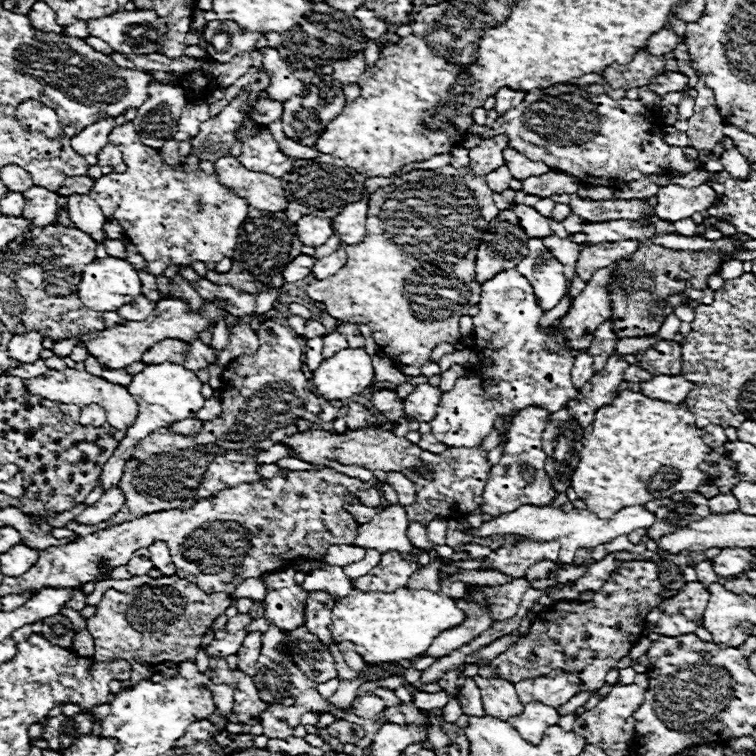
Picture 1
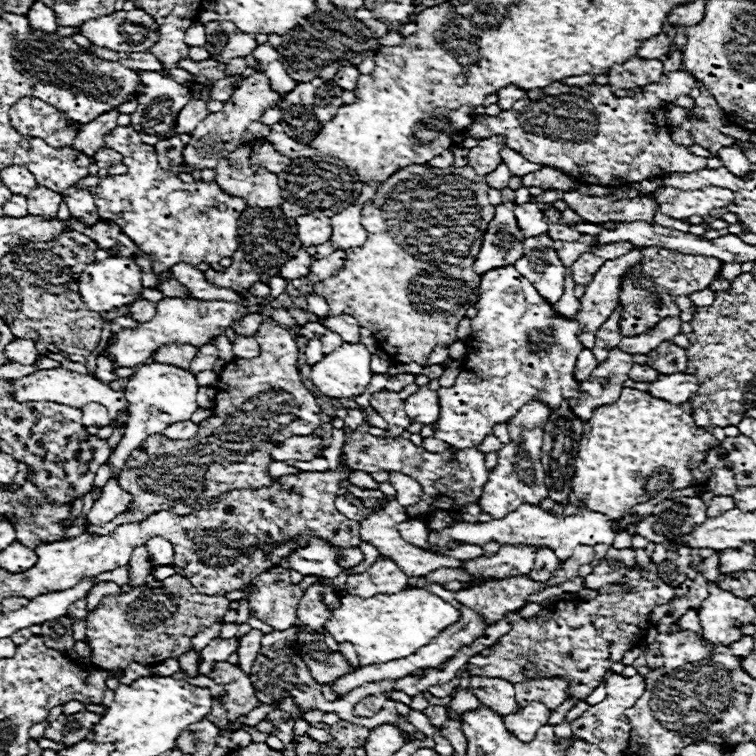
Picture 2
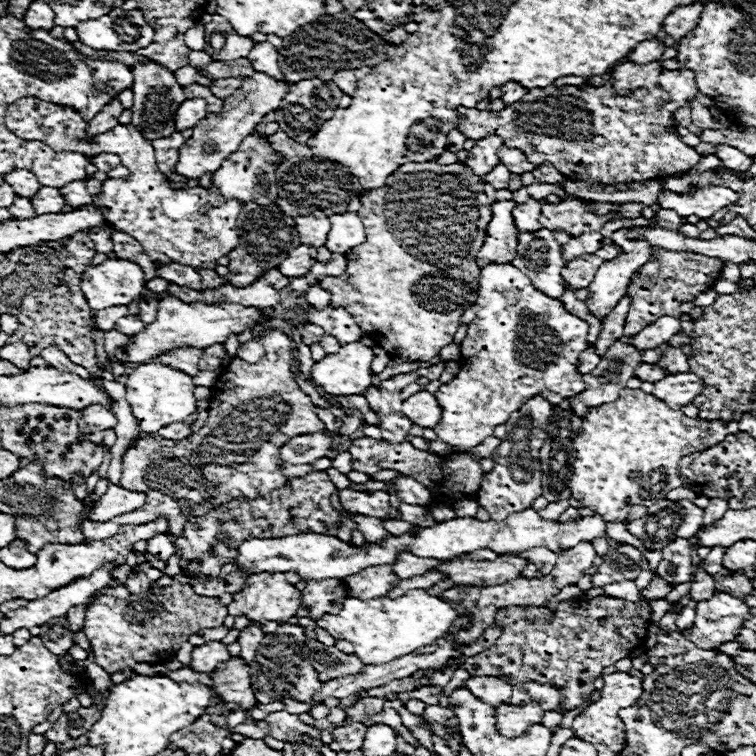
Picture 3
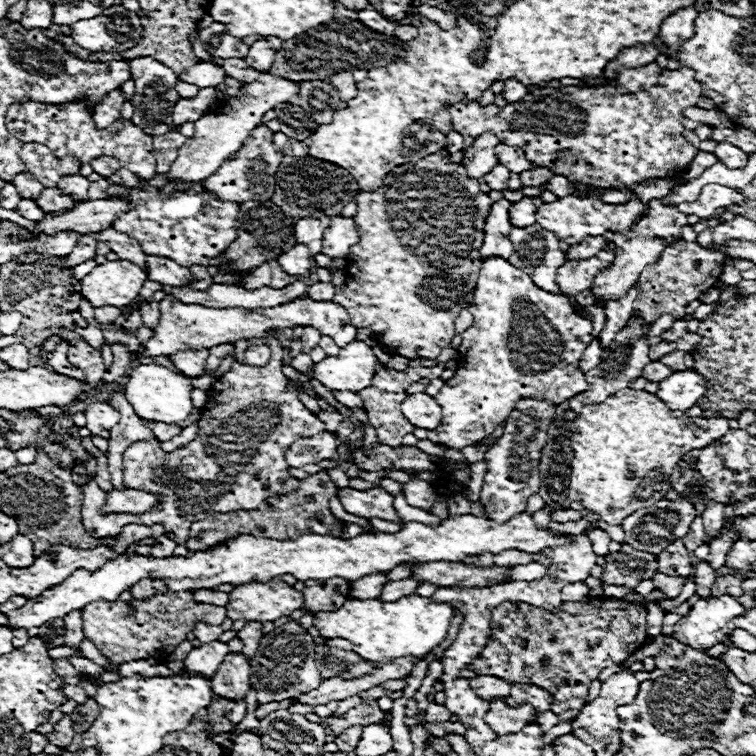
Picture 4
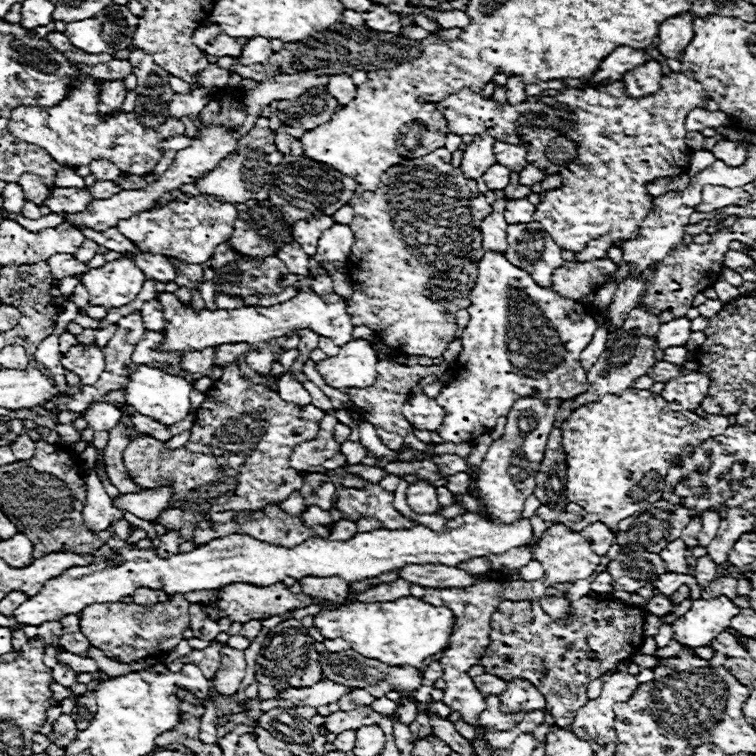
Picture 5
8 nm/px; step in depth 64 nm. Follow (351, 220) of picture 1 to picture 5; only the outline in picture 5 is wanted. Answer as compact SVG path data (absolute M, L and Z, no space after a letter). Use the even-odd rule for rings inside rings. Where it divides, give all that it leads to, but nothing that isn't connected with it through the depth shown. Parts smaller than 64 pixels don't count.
M334 224L318 240L318 250L312 256L312 260L316 264L322 264L322 262L330 262L330 264L332 262L346 262L348 256L350 256L352 244L354 244L352 230L348 226L344 226L344 224Z

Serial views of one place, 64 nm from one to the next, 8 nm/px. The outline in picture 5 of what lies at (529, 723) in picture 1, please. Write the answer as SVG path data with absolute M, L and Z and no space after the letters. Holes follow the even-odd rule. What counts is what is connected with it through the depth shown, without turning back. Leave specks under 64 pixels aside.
M486 696L486 710L478 716L480 726L486 726L488 730L512 730L522 722L526 712L516 712L516 714L504 714L500 710L500 700L498 696Z

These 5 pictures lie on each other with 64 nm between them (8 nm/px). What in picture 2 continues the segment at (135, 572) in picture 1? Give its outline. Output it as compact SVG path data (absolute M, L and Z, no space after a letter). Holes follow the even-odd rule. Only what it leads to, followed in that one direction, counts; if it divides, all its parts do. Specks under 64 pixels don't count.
M140 546L140 548L136 548L134 552L132 552L132 558L130 558L130 580L128 580L128 584L132 586L132 588L136 588L136 586L144 586L146 584L146 576L150 574L150 570L152 570L152 566L148 564L148 550L144 548L144 546Z

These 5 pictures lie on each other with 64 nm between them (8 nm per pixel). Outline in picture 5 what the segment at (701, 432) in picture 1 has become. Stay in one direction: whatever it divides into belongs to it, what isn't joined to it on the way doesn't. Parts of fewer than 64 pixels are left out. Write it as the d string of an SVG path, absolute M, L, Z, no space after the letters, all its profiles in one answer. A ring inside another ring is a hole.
M630 388L622 396L606 394L602 402L580 406L562 422L562 448L568 464L566 496L606 526L616 528L620 520L660 500L650 498L654 486L662 482L672 458L684 446L714 438L726 426L726 416L708 420L688 410L674 412L660 394L650 390Z

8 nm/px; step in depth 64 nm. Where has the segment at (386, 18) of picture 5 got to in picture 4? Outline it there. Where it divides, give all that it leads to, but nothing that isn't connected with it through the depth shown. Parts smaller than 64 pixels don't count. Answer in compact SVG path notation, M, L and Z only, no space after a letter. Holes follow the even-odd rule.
M366 8L366 10L358 12L358 16L360 16L362 24L366 24L368 28L382 32L382 34L394 34L394 30L398 28L398 22L382 16L376 8Z

